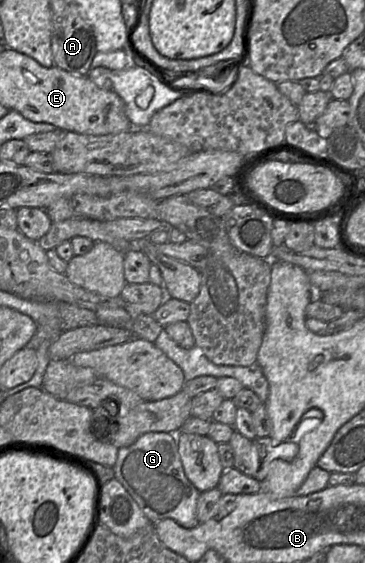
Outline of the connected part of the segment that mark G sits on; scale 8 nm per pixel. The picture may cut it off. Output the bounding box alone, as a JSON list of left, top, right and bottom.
[112,433,200,529]

